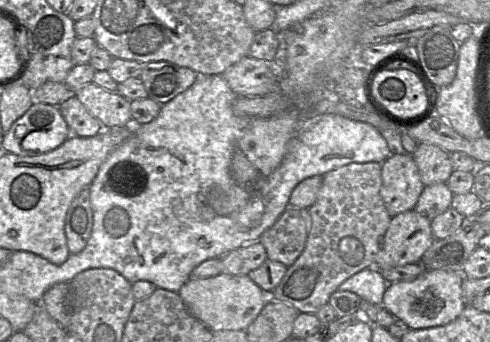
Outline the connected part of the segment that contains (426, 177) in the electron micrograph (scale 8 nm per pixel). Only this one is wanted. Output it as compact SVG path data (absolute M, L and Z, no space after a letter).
M418 144L412 156L424 187L446 183L454 171L450 154L435 145Z

